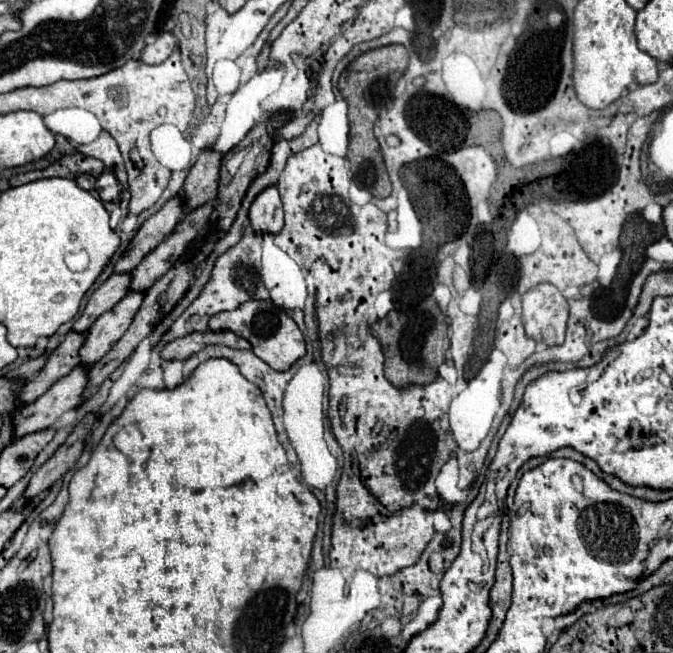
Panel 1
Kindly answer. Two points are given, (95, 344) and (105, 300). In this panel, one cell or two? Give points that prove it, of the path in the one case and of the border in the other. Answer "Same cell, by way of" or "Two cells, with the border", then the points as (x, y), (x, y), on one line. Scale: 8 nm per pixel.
Two cells, with the border (85, 334), (100, 315), (110, 311), (131, 290)

